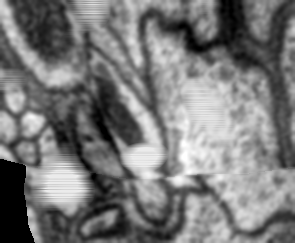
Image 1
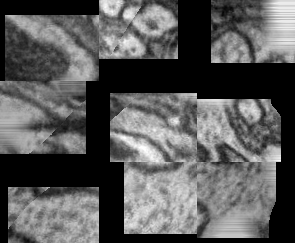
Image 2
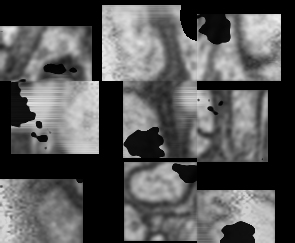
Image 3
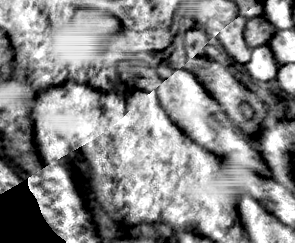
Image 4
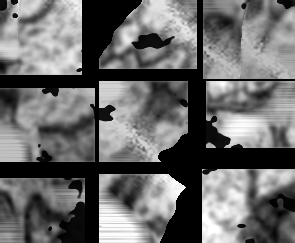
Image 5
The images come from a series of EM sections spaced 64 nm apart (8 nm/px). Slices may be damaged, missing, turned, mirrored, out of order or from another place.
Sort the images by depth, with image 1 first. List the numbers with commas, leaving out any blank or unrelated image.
1, 3, 2, 5, 4

